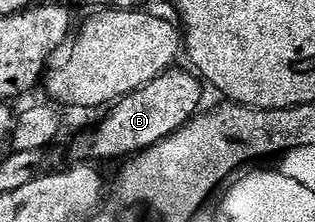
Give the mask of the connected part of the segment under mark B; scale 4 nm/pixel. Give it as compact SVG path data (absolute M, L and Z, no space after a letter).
M189 69L165 70L156 80L144 84L136 92L119 98L105 111L102 123L91 134L82 134L74 142L75 159L86 164L103 164L113 158L129 159L131 156L158 145L172 137L181 126L187 126L190 119L199 113L204 82L197 73Z

